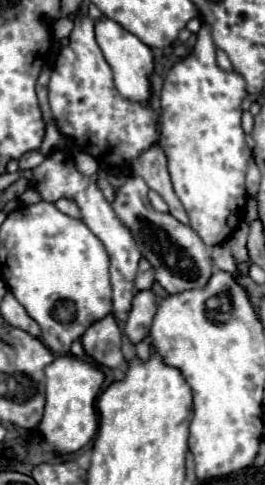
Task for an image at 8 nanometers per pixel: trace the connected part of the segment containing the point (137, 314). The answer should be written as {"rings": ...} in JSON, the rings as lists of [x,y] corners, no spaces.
{"rings":[[[142,290],[142,294],[136,294],[132,302],[132,312],[124,328],[124,334],[132,344],[138,344],[144,338],[148,338],[154,314],[156,314],[156,298],[152,290]]]}

